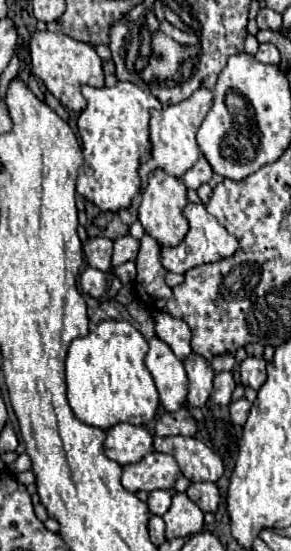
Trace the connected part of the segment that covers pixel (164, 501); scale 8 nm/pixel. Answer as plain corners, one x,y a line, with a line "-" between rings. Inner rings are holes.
153,490
153,492
149,492
147,506
149,506
151,514
163,516
171,506
171,498
173,498
173,494
169,490

